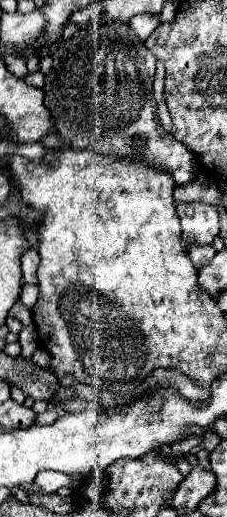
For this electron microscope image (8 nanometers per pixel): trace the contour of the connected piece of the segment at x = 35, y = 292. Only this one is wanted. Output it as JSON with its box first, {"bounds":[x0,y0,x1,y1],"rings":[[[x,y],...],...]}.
{"bounds":[21,284,39,308],"rings":[[[23,284],[21,302],[23,302],[27,308],[33,308],[33,304],[37,302],[37,296],[39,296],[39,288],[37,288],[35,284]]]}

